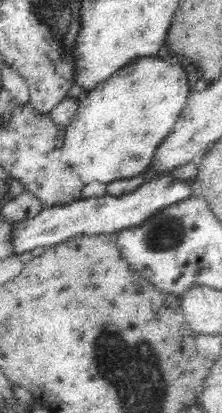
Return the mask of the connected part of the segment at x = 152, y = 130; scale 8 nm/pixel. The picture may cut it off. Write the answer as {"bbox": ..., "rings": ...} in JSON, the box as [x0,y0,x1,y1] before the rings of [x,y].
{"bbox":[60,56,190,185],"rings":[[[159,56],[141,57],[121,67],[106,81],[101,81],[79,102],[77,112],[66,125],[60,163],[82,178],[84,185],[92,181],[109,184],[144,173],[150,166],[158,145],[172,131],[190,95],[190,79],[180,63],[172,65]]]}

